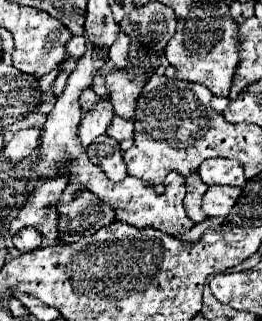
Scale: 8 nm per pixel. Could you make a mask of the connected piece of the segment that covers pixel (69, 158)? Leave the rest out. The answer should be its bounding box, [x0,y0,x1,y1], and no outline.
[25,46,193,236]

